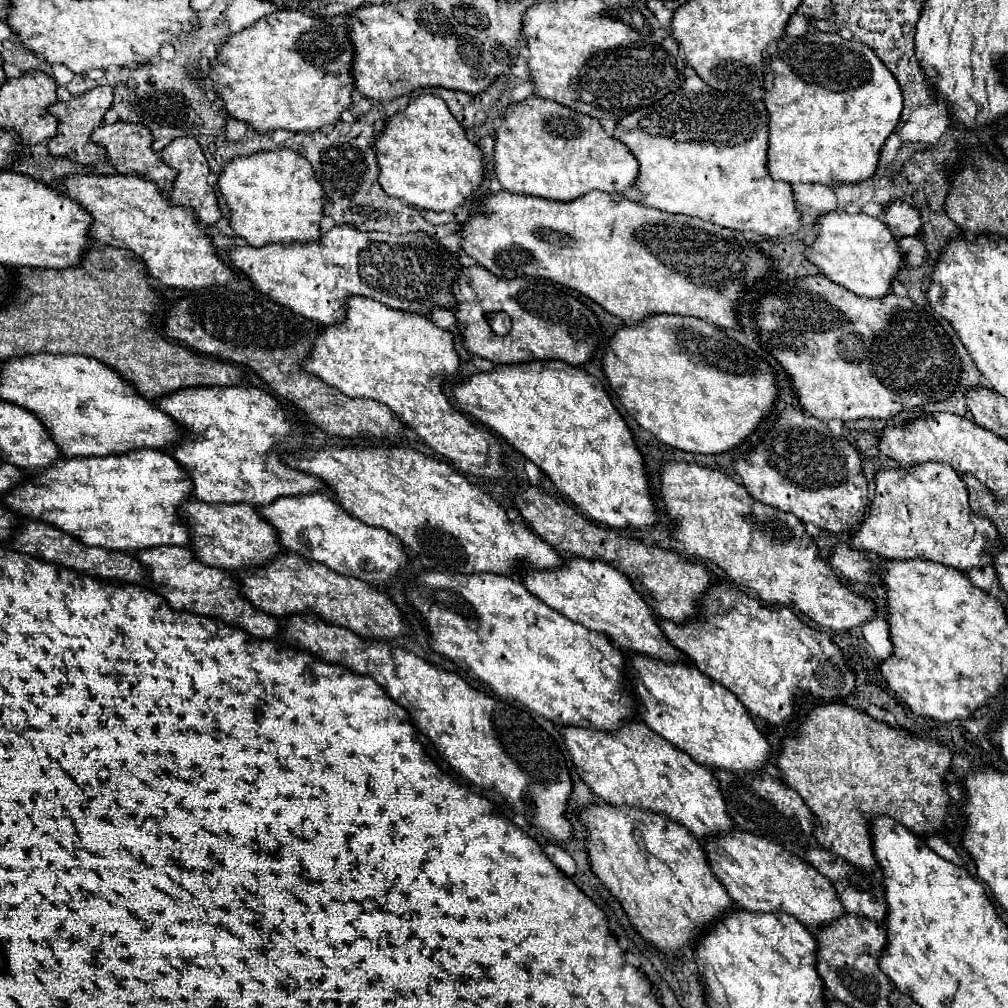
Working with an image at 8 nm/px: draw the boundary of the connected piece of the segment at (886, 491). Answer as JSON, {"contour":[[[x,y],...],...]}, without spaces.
{"contour":[[[920,463],[908,469],[878,469],[874,475],[876,493],[870,503],[868,515],[862,521],[862,527],[852,535],[850,547],[860,551],[872,551],[884,559],[926,559],[942,563],[960,571],[972,567],[992,565],[994,543],[1000,541],[1000,533],[990,519],[976,515],[968,505],[968,489],[960,475],[946,463]]]}

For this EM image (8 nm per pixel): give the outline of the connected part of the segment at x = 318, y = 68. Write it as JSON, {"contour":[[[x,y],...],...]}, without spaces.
{"contour":[[[276,11],[254,25],[242,29],[240,33],[230,35],[218,49],[214,61],[210,61],[208,69],[202,71],[186,69],[190,79],[212,81],[212,89],[216,97],[222,101],[228,117],[248,123],[256,133],[272,133],[276,129],[286,131],[316,131],[322,125],[336,123],[340,113],[350,105],[350,93],[354,89],[350,63],[354,51],[344,25],[330,25],[324,17],[312,17],[300,11]]]}

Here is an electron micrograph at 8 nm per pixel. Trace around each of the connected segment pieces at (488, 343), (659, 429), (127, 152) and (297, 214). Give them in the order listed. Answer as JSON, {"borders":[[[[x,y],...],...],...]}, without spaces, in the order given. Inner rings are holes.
{"borders":[[[[470,265],[460,269],[460,277],[452,287],[452,295],[456,295],[456,309],[454,315],[458,319],[458,329],[464,341],[464,347],[478,357],[492,361],[494,365],[508,365],[508,363],[524,363],[528,361],[528,353],[532,359],[558,359],[568,365],[582,365],[586,363],[600,341],[600,325],[594,313],[582,305],[576,297],[562,291],[558,285],[550,281],[528,281],[528,279],[500,279],[488,273],[480,265]],[[504,311],[512,319],[512,329],[508,335],[500,337],[492,331],[488,317],[490,313]]],[[[658,313],[658,315],[650,315],[646,319],[642,319],[640,323],[636,325],[624,325],[620,327],[612,337],[610,337],[610,343],[608,343],[608,349],[604,349],[604,357],[602,357],[602,369],[604,369],[604,375],[608,377],[608,383],[610,383],[610,389],[616,393],[618,401],[624,405],[624,409],[628,411],[628,415],[632,419],[636,419],[636,423],[650,431],[658,441],[670,445],[670,447],[676,447],[676,449],[682,449],[682,451],[690,451],[690,453],[706,453],[706,455],[718,455],[718,453],[724,453],[724,451],[730,451],[734,449],[736,445],[740,445],[756,427],[758,423],[770,413],[772,405],[774,405],[774,397],[776,397],[776,387],[774,387],[774,375],[770,373],[770,367],[768,363],[758,357],[756,353],[752,353],[750,349],[742,347],[738,341],[730,339],[724,331],[720,331],[716,325],[704,321],[704,319],[698,319],[698,317],[682,317],[682,315],[666,315],[666,313]]],[[[114,123],[114,125],[100,125],[94,129],[90,141],[102,145],[106,149],[108,161],[112,163],[112,167],[116,169],[116,173],[122,175],[136,175],[136,177],[144,177],[152,183],[156,183],[164,193],[172,191],[172,185],[176,181],[176,171],[168,169],[160,157],[152,151],[152,135],[144,125],[136,125],[136,123]]],[[[290,149],[260,151],[226,163],[218,177],[218,189],[230,209],[230,227],[250,247],[320,239],[318,223],[324,215],[324,191],[314,177],[312,165]]]]}

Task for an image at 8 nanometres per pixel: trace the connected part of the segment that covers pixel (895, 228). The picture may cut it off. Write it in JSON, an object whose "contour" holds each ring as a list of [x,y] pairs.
{"contour":[[[890,201],[886,205],[884,211],[884,223],[888,225],[888,229],[898,237],[908,237],[908,235],[916,235],[920,233],[920,215],[916,213],[916,209],[912,211],[912,207],[908,207],[906,203],[900,201]]]}

